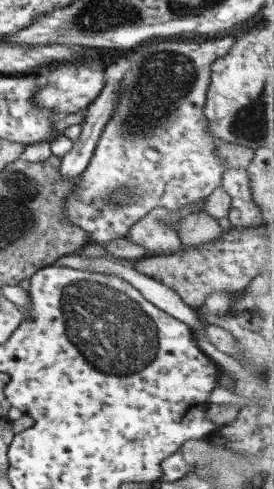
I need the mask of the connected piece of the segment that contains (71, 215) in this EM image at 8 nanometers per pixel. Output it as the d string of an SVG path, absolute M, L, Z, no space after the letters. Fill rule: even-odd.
M226 36L216 40L206 37L201 41L162 42L140 48L132 54L132 58L128 58L130 68L119 82L120 94L115 113L103 128L92 158L77 182L77 189L67 196L65 217L89 232L90 240L106 245L114 239L125 238L131 226L150 210L162 207L180 211L189 204L203 200L221 185L226 168L215 152L222 140L208 133L203 108L211 81L212 63L228 54L236 39L236 36ZM122 188L131 192L131 199L127 203L112 205L109 198Z

